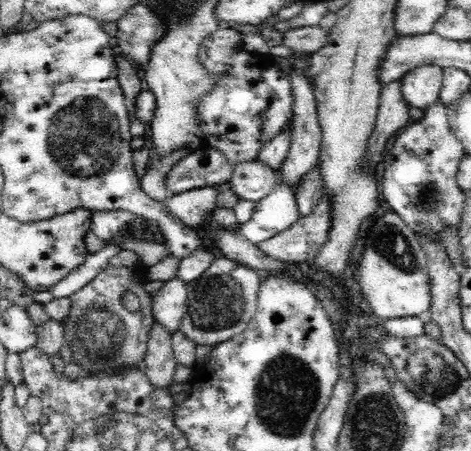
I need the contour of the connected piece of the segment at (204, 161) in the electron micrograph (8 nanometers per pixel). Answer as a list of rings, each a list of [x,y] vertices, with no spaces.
[[[200,147],[177,162],[167,173],[164,185],[170,197],[229,182],[233,173],[234,163],[230,163],[225,155],[211,147]]]

